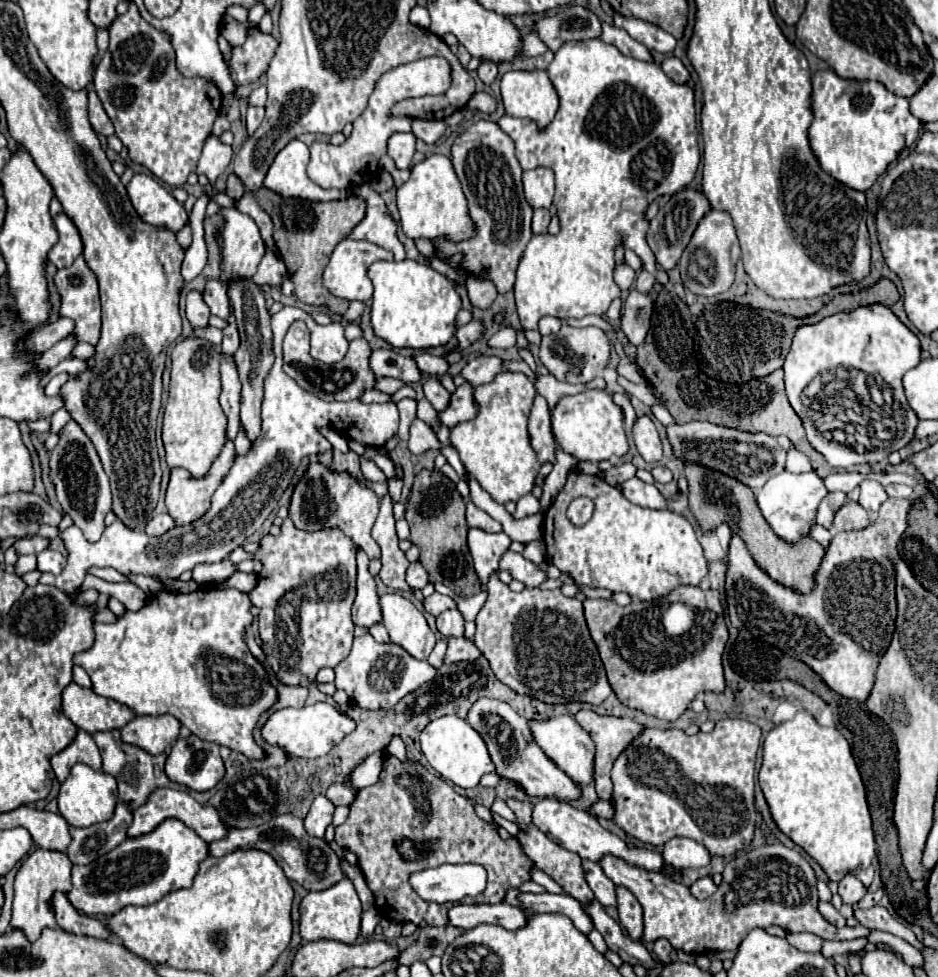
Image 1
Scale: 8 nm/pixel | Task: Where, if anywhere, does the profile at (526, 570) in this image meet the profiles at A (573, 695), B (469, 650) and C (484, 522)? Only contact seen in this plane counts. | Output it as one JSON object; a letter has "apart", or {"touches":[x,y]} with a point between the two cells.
{"A":{"touches":[532,588]},"B":"apart","C":"apart"}

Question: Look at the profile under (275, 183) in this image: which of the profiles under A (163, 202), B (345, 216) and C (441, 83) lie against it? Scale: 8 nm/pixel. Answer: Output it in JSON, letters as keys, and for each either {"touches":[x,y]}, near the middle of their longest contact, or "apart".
{"A":"apart","B":{"touches":[304,199]},"C":{"touches":[314,181]}}

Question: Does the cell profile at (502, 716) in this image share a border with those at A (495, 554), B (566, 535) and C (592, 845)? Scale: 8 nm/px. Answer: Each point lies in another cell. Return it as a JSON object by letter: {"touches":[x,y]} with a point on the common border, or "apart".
{"A":"apart","B":"apart","C":{"touches":[554,798]}}

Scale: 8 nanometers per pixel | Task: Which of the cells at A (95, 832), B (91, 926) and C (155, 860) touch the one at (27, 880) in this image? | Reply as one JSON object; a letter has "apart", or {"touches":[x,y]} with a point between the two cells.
{"A":{"touches":[69,859]},"B":{"touches":[52,906]},"C":{"touches":[71,879]}}

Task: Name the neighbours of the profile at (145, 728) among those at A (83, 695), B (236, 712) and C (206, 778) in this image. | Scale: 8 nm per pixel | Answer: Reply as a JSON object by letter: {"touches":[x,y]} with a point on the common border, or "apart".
{"A":{"touches":[127,721]},"B":{"touches":[162,714]},"C":{"touches":[173,743]}}

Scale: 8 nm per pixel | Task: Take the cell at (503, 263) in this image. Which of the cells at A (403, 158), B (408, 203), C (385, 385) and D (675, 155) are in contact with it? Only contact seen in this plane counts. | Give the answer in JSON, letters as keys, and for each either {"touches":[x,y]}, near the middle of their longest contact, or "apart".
{"A":"apart","B":{"touches":[467,206]},"C":"apart","D":{"touches":[513,145]}}

